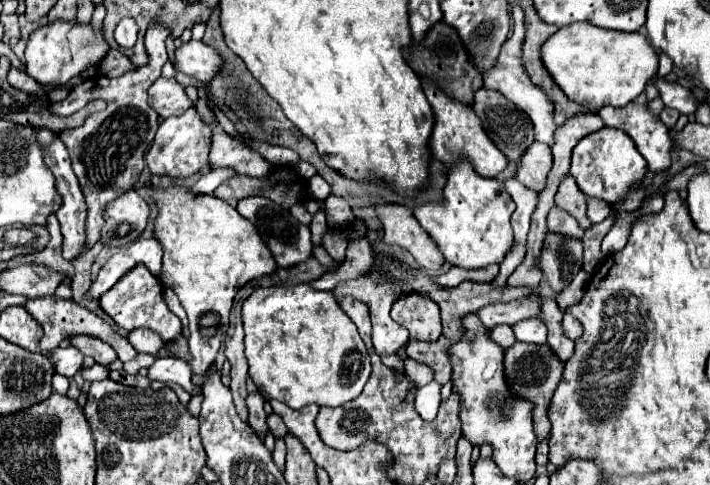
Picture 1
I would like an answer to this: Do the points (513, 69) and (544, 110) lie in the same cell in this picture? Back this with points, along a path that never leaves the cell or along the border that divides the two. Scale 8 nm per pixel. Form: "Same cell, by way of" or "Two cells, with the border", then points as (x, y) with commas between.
Same cell, by way of (525, 96)

